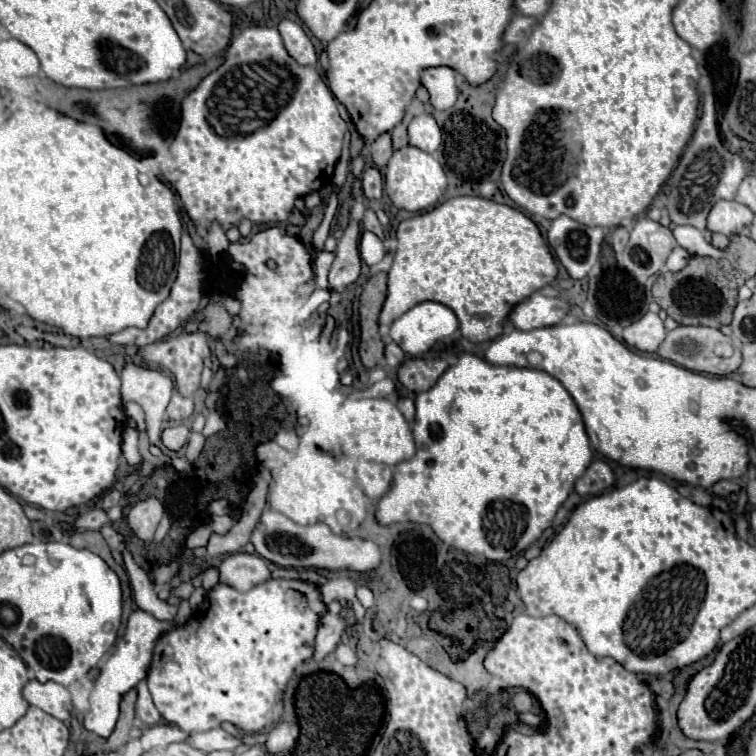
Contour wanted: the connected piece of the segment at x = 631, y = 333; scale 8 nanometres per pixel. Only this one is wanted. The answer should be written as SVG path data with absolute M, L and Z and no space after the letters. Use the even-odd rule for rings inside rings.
M652 312L644 314L644 318L626 326L622 332L624 342L630 348L636 348L640 352L650 352L650 354L660 348L660 344L664 342L664 336L666 336L666 330L660 316Z

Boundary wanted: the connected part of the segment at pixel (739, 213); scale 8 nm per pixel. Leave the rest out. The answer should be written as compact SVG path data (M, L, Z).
M720 200L716 206L712 206L710 216L708 216L708 230L710 232L720 232L724 236L736 236L742 232L742 228L750 226L754 218L754 212L736 202L736 200Z

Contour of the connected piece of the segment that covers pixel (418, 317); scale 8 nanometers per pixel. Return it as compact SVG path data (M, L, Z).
M422 302L390 326L390 338L410 356L422 356L458 330L456 314L438 302Z

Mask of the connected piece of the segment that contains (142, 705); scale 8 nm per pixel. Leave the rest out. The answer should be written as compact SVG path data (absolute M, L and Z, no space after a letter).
M142 680L136 688L138 688L138 702L136 702L136 714L138 714L138 718L144 724L148 724L148 726L158 724L162 718L160 718L160 712L156 710L156 706L152 702L152 696L148 692L148 686L146 686L146 680Z

